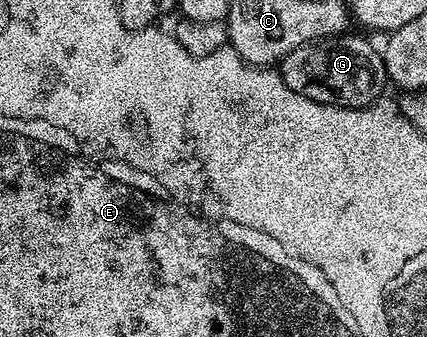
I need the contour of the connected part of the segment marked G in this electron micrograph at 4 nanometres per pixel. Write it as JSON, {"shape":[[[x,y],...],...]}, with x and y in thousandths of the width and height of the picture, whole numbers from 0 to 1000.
{"shape":[[[820,104],[714,131],[674,157],[646,202],[665,255],[742,309],[799,320],[857,320],[874,309],[897,282],[895,258],[906,258],[904,193],[883,139],[876,145],[848,107]]]}

